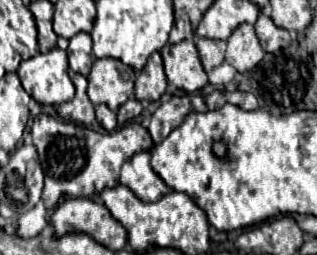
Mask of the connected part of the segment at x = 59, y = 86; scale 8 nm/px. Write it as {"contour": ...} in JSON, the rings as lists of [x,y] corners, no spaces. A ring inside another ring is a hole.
{"contour":[[[54,48],[48,54],[22,60],[18,76],[24,90],[40,104],[58,106],[74,98],[76,88],[68,76],[66,50]]]}

